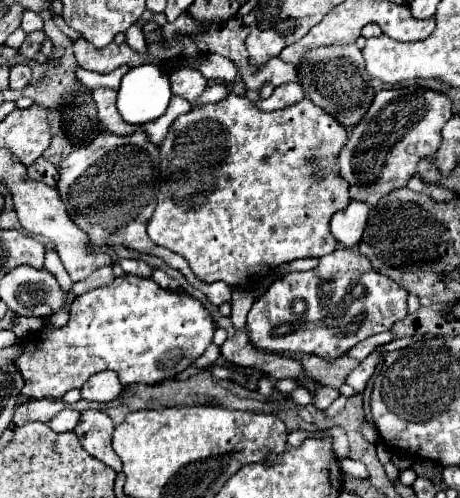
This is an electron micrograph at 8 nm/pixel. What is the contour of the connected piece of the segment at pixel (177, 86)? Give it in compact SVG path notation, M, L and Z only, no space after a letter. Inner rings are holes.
M194 68L174 70L170 74L170 82L172 82L172 92L184 96L190 104L194 104L198 96L204 92L204 88L208 86L208 80Z

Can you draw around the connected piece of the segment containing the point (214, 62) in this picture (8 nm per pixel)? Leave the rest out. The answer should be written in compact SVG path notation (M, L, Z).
M206 54L202 58L202 64L198 66L198 70L206 76L206 78L220 78L224 82L232 82L236 78L236 68L234 64L218 54Z

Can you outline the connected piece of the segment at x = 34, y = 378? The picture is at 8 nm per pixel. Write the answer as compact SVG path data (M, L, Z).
M116 278L110 286L102 286L78 296L70 306L70 320L64 328L42 328L22 340L24 352L16 358L20 374L26 382L22 394L28 398L62 398L68 390L82 388L92 374L102 370L114 370L124 386L134 382L158 384L192 366L192 362L212 344L214 332L216 324L212 314L190 294L182 290L162 290L150 278Z

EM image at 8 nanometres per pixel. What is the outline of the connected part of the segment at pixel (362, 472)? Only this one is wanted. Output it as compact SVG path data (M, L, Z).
M344 458L340 460L340 468L344 474L348 476L354 476L354 478L368 478L368 472L366 472L366 466L362 462L356 462L352 458Z

